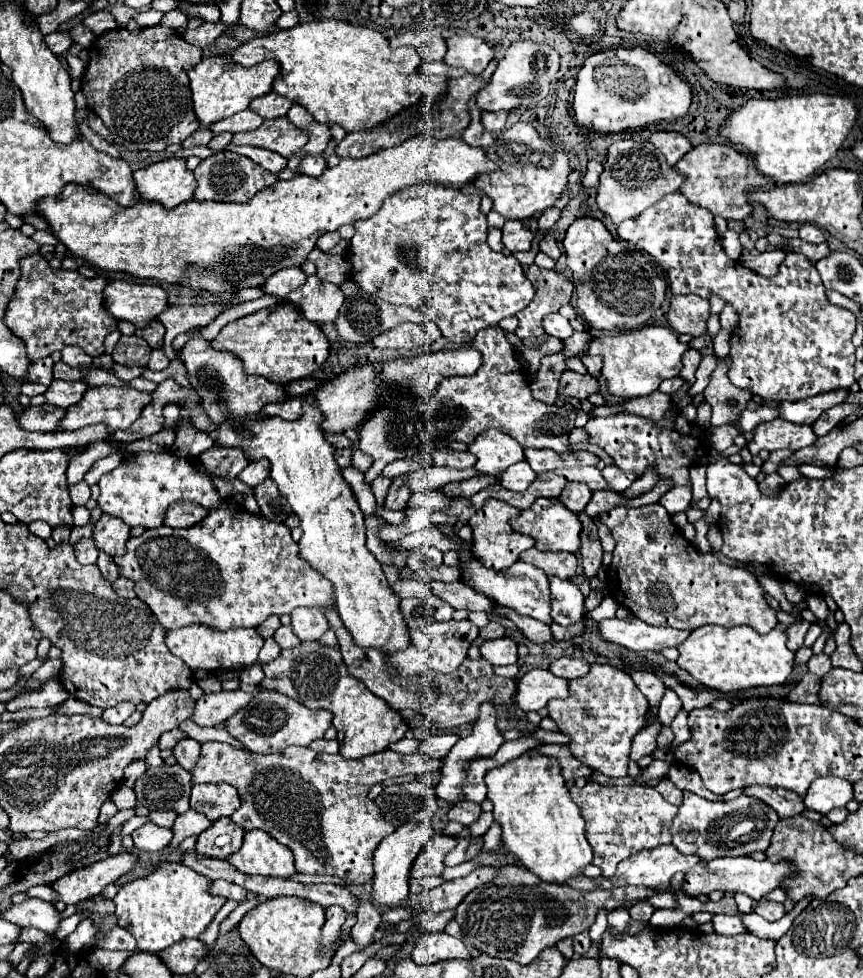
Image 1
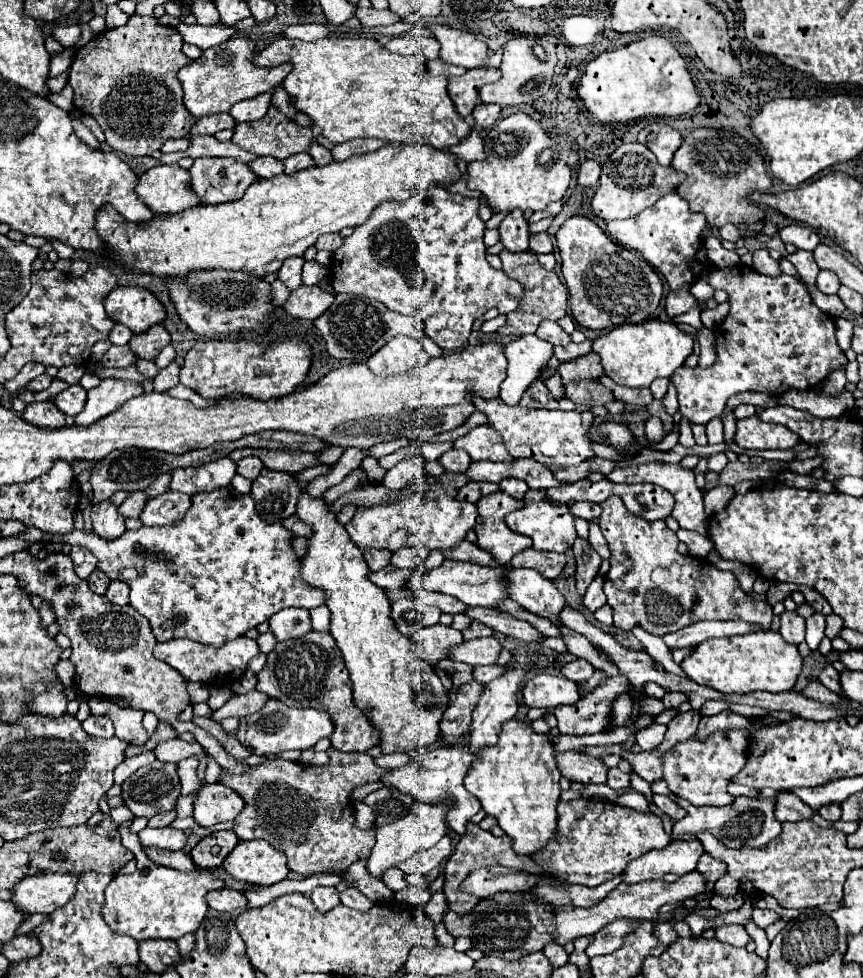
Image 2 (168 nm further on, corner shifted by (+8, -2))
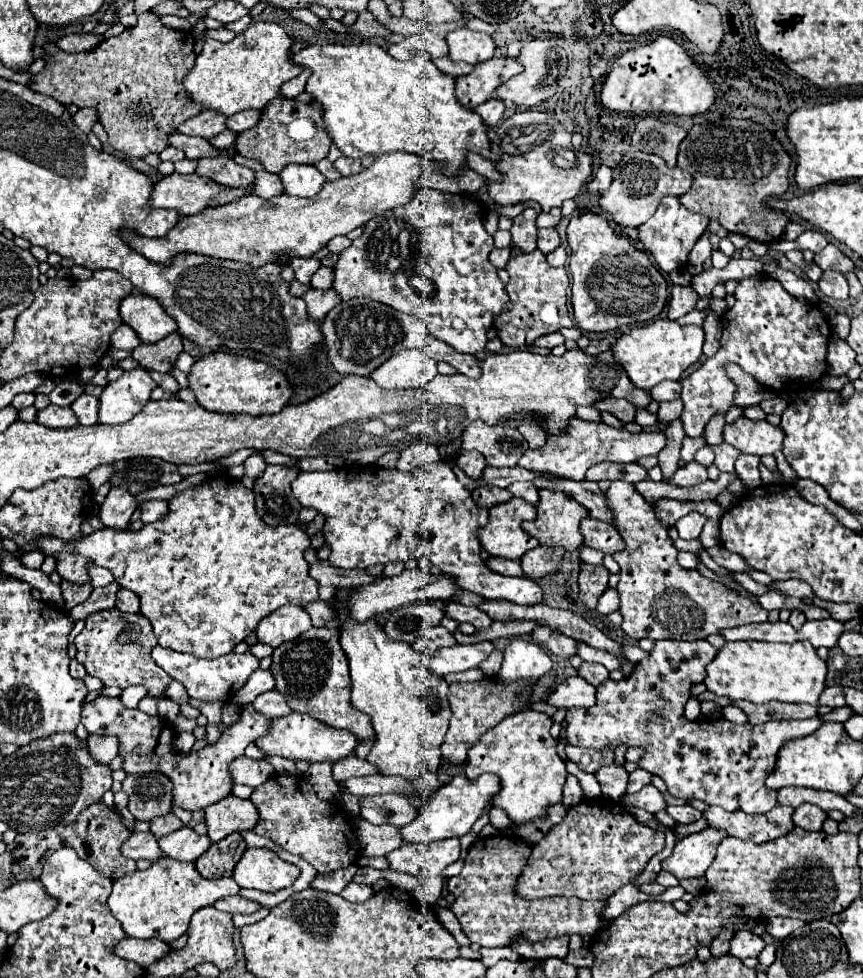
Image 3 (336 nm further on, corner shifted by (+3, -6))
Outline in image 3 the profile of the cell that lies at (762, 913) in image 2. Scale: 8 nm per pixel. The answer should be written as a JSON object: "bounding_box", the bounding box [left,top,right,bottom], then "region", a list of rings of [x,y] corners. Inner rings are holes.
{"bounding_box":[765,917,805,939],"region":[[[773,917],[765,921],[765,929],[771,937],[775,939],[785,939],[789,933],[793,933],[795,929],[803,927],[805,923],[799,919],[787,919],[787,917]]]}

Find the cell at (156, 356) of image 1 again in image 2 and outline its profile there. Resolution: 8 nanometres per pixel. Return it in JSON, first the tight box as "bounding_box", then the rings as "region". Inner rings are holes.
{"bounding_box":[154,345,176,369],"region":[[[168,345],[168,347],[164,347],[164,349],[160,351],[160,355],[156,357],[154,363],[156,363],[160,369],[164,369],[164,367],[166,367],[170,361],[174,361],[174,359],[176,359],[176,349],[174,349],[172,345]]]}

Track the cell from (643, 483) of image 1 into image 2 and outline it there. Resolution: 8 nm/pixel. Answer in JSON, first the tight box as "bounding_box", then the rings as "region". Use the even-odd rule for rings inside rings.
{"bounding_box":[588,523,610,559],"region":[[[596,523],[590,525],[590,537],[588,537],[588,541],[590,541],[592,549],[594,549],[602,559],[610,559],[610,549],[608,549],[606,539],[604,539],[604,535],[602,535],[602,531],[600,531],[600,527],[598,527]]]}

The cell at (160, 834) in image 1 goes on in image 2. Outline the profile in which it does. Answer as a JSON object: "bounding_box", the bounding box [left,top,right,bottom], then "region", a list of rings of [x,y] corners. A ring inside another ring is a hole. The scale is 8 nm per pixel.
{"bounding_box":[138,827,186,851],"region":[[[162,827],[162,829],[142,829],[138,833],[140,843],[142,845],[152,845],[152,847],[160,847],[160,849],[170,849],[170,851],[182,851],[186,847],[186,833],[180,829],[172,829],[172,827]]]}

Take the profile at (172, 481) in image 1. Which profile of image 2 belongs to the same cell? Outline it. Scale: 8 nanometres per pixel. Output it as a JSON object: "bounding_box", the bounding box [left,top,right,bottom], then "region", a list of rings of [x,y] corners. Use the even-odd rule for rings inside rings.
{"bounding_box":[118,491,148,519],"region":[[[134,491],[134,493],[128,493],[128,499],[118,507],[118,511],[124,515],[124,517],[134,517],[138,519],[144,505],[146,505],[148,497],[144,491]]]}

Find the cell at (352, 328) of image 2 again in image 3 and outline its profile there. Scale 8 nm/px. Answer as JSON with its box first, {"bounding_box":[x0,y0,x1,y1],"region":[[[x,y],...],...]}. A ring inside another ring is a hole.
{"bounding_box":[321,297,481,377],"region":[[[357,297],[353,301],[341,301],[337,307],[329,311],[329,315],[321,323],[321,333],[325,339],[327,355],[333,367],[341,375],[371,375],[385,359],[395,355],[401,349],[421,349],[435,361],[447,361],[453,365],[459,373],[467,377],[477,377],[481,373],[479,361],[475,355],[461,355],[453,351],[447,343],[441,343],[439,339],[433,339],[429,335],[429,329],[411,315],[401,315],[393,311],[391,307],[385,307],[383,303],[375,303],[369,297]]]}

